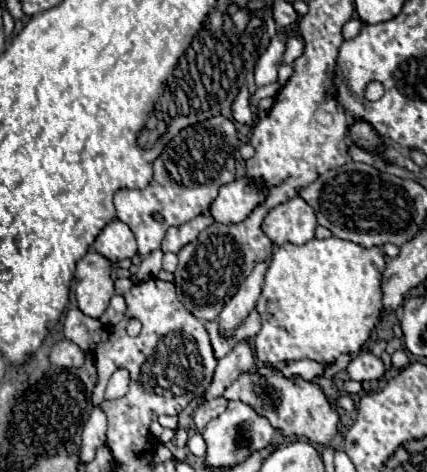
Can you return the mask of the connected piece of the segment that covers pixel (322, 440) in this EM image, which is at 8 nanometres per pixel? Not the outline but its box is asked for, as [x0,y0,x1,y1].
[224,366,338,446]

